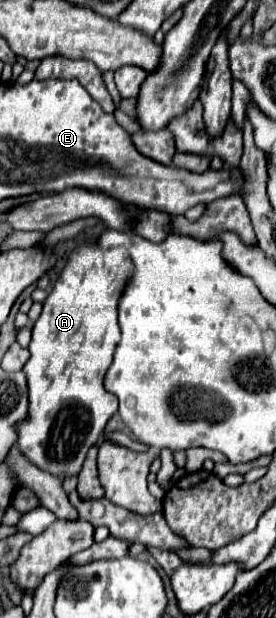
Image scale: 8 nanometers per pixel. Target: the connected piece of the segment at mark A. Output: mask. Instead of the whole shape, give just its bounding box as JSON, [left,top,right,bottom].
[16,240,132,476]

